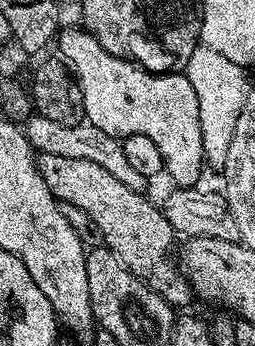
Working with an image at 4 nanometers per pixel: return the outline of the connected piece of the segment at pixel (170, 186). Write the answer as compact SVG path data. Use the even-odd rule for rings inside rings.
M34 115L25 124L24 132L26 138L30 140L31 146L38 153L59 153L60 155L68 155L68 159L88 159L92 163L100 163L100 167L104 167L104 171L108 171L115 179L120 179L120 183L124 183L124 187L132 187L132 191L145 193L153 205L159 207L165 205L168 195L172 195L175 191L176 186L172 175L163 171L157 173L155 177L149 178L148 181L148 178L140 175L140 171L134 170L128 164L128 158L122 150L121 140L117 137L108 136L107 133L100 131L92 124L60 126L52 123L52 119ZM146 185L150 186L146 187Z

